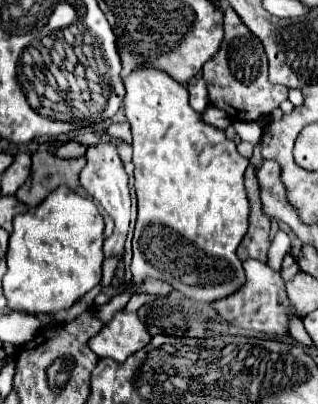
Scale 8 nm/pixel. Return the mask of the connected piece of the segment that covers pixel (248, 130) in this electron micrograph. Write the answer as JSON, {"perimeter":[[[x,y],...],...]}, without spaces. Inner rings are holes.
{"perimeter":[[[236,121],[232,123],[237,135],[242,141],[250,142],[257,145],[261,139],[262,128],[253,121]]]}

